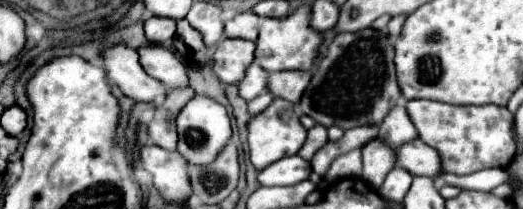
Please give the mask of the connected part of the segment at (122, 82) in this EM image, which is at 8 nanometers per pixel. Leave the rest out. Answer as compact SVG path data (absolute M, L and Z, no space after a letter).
M123 43L105 47L101 51L101 61L103 61L103 69L107 71L107 79L115 83L133 101L151 103L163 99L165 91L161 89L157 79L149 77L141 69L135 49Z

